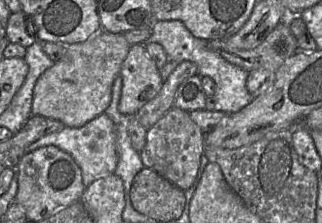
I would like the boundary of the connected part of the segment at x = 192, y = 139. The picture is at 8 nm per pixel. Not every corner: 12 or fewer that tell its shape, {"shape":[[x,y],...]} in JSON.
{"shape":[[173,107],[139,156],[185,191],[205,149],[189,112]]}

